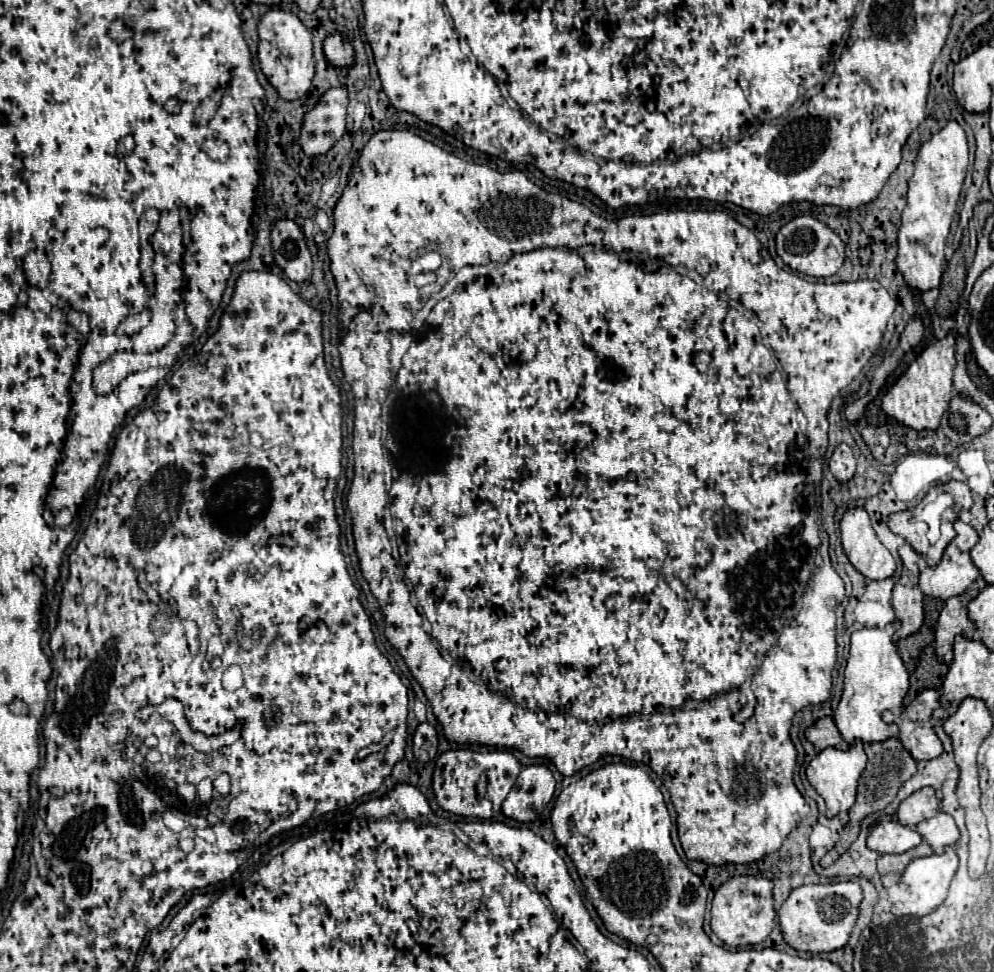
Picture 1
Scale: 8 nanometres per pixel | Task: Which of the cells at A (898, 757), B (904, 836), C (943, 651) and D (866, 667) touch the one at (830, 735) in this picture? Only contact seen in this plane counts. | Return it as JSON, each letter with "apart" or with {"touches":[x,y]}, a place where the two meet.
{"A":"apart","B":"apart","C":"apart","D":{"touches":[839,731]}}

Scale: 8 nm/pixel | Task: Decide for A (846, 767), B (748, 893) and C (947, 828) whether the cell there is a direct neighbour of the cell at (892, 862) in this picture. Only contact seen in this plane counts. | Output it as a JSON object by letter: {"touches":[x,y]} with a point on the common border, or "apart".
{"A":"apart","B":"apart","C":{"touches":[928,845]}}

